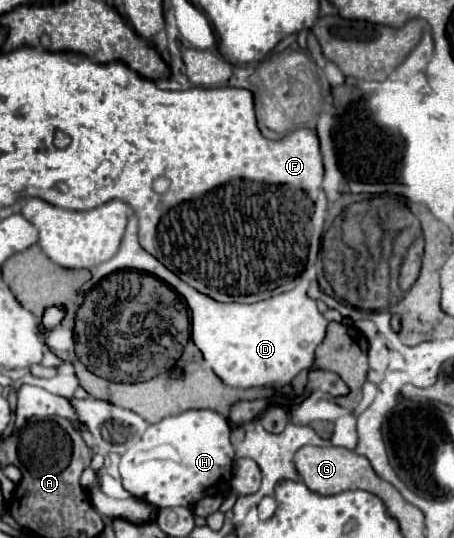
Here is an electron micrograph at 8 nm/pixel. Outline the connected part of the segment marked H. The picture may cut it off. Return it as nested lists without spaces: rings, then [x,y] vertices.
[[[186,410],[176,416],[168,416],[160,422],[148,424],[140,442],[136,442],[120,460],[120,478],[124,490],[134,498],[152,504],[154,508],[188,506],[192,508],[206,496],[210,486],[220,480],[230,480],[230,466],[234,466],[234,448],[230,442],[230,424],[214,410]]]

